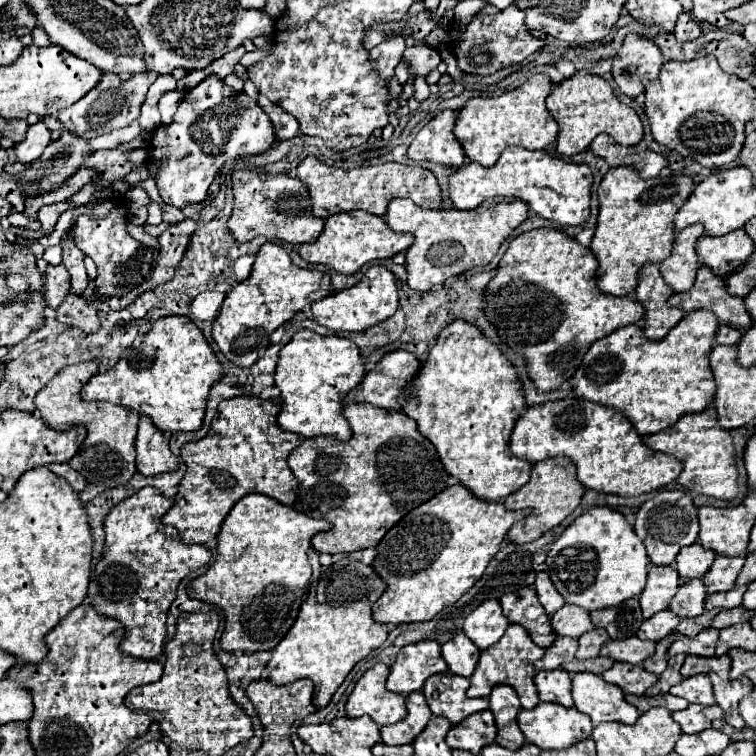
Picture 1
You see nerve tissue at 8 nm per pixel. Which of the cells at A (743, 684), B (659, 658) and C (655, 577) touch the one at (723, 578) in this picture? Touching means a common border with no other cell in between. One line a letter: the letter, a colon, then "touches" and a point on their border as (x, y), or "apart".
A: apart
B: apart
C: apart

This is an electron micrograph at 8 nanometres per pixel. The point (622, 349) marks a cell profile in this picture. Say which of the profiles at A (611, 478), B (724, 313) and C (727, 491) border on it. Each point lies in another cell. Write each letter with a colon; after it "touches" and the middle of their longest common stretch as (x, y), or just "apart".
A: touches (612, 408)
B: touches (706, 310)
C: touches (676, 421)

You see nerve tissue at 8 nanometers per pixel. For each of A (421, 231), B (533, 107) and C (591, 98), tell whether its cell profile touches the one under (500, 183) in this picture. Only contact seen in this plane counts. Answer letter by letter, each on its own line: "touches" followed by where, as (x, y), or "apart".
A: touches (497, 196)
B: touches (502, 152)
C: touches (562, 157)

